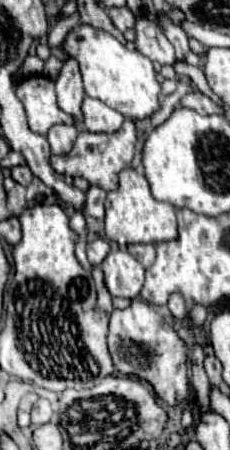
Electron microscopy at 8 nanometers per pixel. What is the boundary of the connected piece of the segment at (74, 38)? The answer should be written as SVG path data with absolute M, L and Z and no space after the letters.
M79 24L77 28L69 30L61 48L69 58L77 58L81 76L83 76L85 94L89 98L97 98L105 102L107 106L115 108L117 112L121 112L123 116L129 116L133 120L147 118L159 108L161 86L155 78L151 60L139 54L137 50L125 48L109 32L97 30L89 24Z

